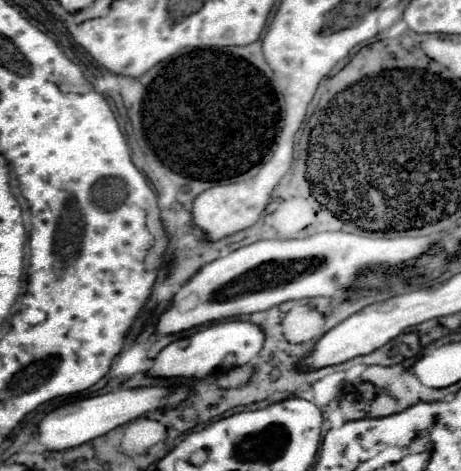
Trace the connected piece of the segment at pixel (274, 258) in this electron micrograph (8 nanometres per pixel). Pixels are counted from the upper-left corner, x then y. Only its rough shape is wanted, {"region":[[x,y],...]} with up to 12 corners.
{"region":[[323,232],[205,264],[155,334],[301,298],[343,298],[365,268],[435,242]]}

